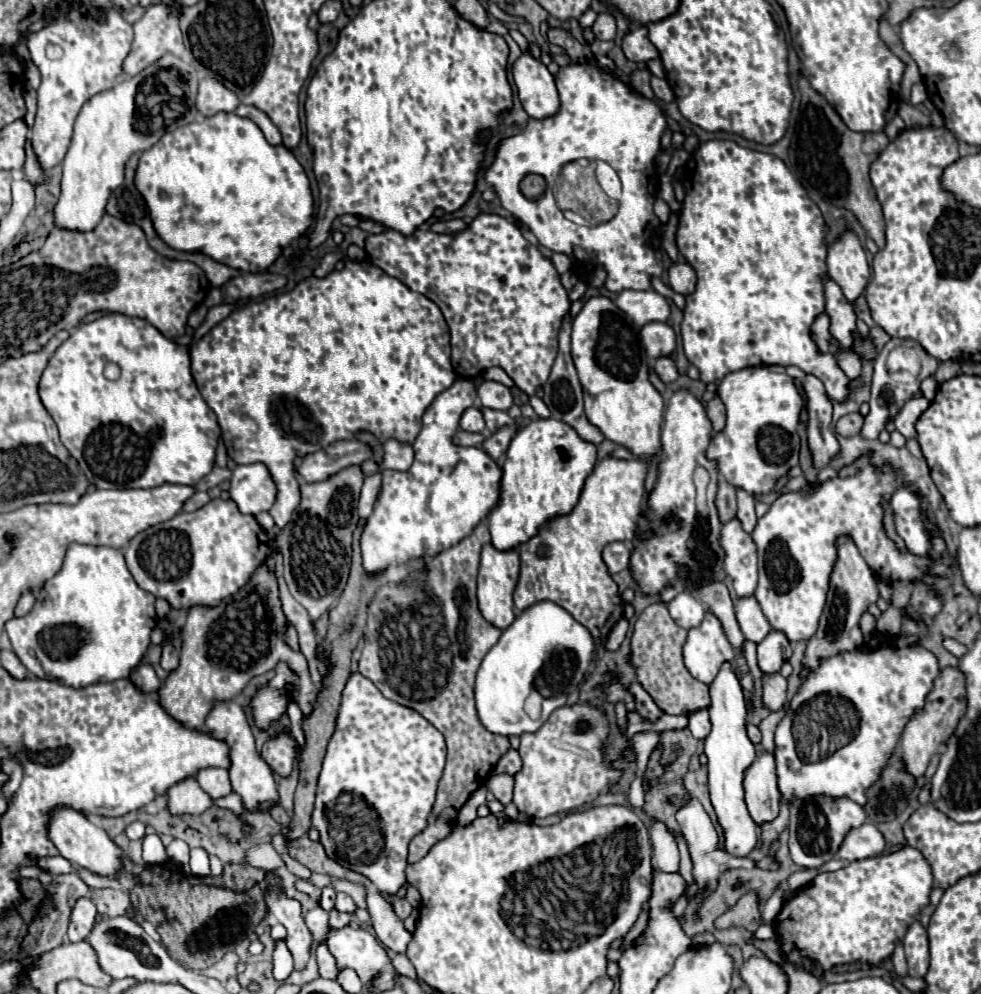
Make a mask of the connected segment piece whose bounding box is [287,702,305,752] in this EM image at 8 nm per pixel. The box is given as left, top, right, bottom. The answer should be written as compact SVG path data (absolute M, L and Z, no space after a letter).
M291 702L287 708L287 715L291 722L291 732L298 743L299 752L304 749L305 736L302 730L303 715L297 702Z

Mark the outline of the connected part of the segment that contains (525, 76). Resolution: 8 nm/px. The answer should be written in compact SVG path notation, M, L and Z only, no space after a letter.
M519 56L513 64L513 82L525 112L535 118L551 118L559 112L559 94L555 88L555 78L545 68L545 64L533 56Z

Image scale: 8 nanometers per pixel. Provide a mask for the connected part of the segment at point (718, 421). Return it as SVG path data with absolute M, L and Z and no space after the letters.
M717 396L707 404L707 416L713 424L715 434L725 428L725 406L721 404L721 400L717 400Z

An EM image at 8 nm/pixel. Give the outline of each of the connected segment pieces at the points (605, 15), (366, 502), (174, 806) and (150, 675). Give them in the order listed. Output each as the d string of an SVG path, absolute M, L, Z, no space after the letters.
M601 12L593 24L593 32L595 32L595 38L599 38L599 40L613 40L615 32L617 32L615 16L609 12Z
M381 474L367 476L367 478L365 478L365 484L363 484L363 490L361 490L359 508L357 508L361 520L365 520L365 518L373 512L373 506L375 506L375 502L377 502L379 490L381 490Z
M185 780L185 784L175 784L173 788L169 788L167 792L169 796L169 810L173 814L199 814L205 808L209 808L209 804L213 804L213 800L199 788L199 784L195 780Z
M141 664L141 666L131 674L131 680L133 680L133 684L135 684L137 688L141 688L143 692L151 692L151 694L157 694L157 692L159 692L159 686L161 686L161 682L159 682L153 666L149 666L149 664Z

